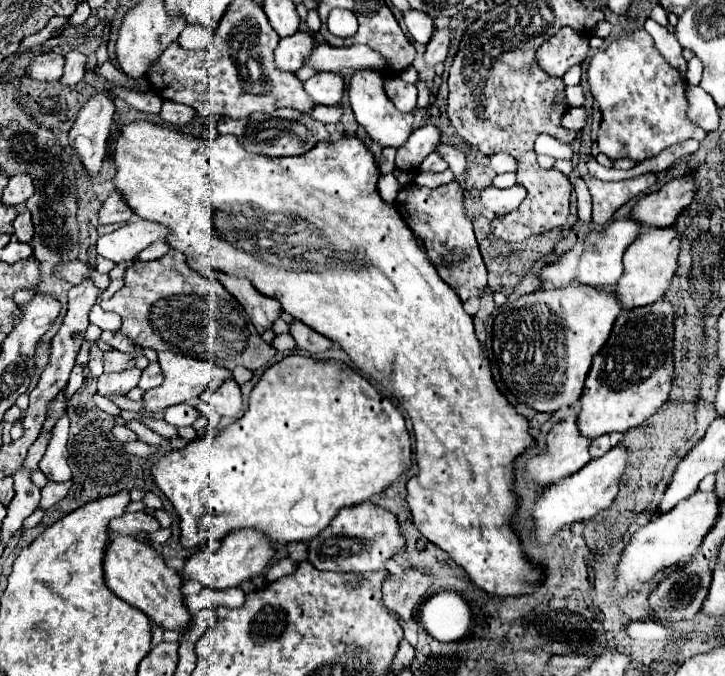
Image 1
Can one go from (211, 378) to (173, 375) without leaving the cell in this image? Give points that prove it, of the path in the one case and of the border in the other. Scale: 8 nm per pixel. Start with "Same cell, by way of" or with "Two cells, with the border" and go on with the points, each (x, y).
Same cell, by way of (192, 377)

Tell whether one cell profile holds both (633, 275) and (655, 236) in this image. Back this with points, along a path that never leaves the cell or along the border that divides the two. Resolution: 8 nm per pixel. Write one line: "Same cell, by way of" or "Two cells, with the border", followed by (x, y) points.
Same cell, by way of (641, 256)

